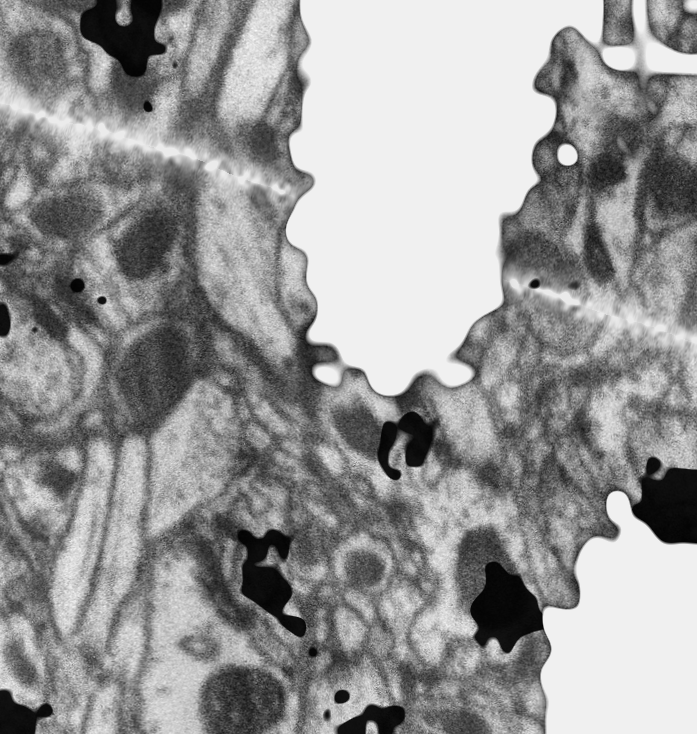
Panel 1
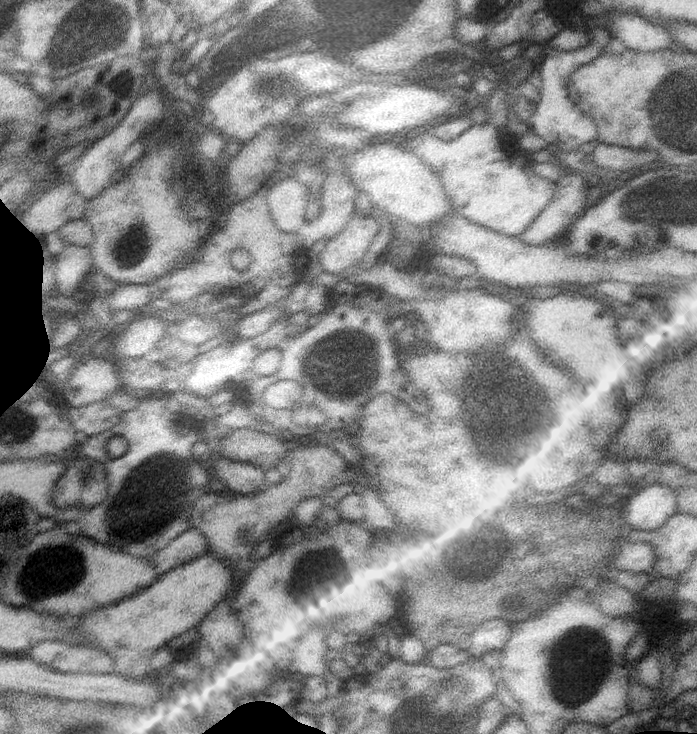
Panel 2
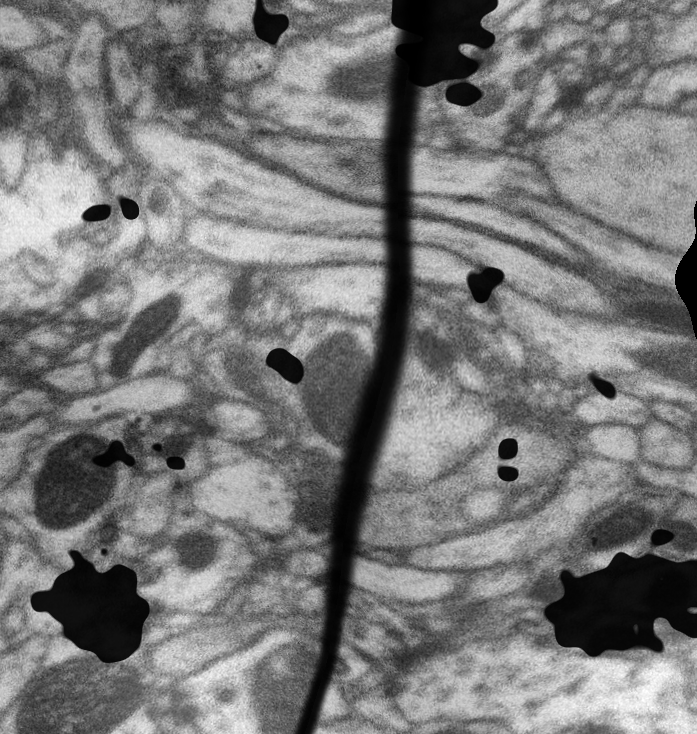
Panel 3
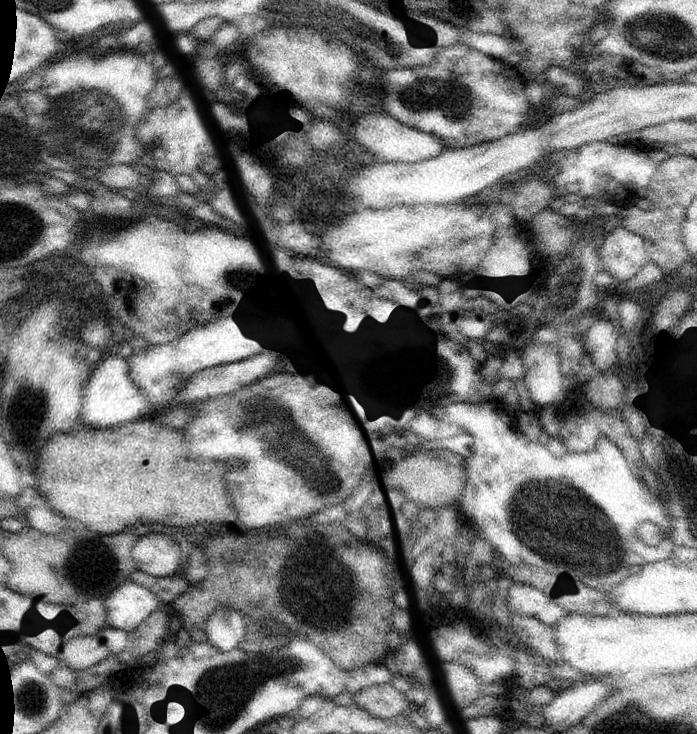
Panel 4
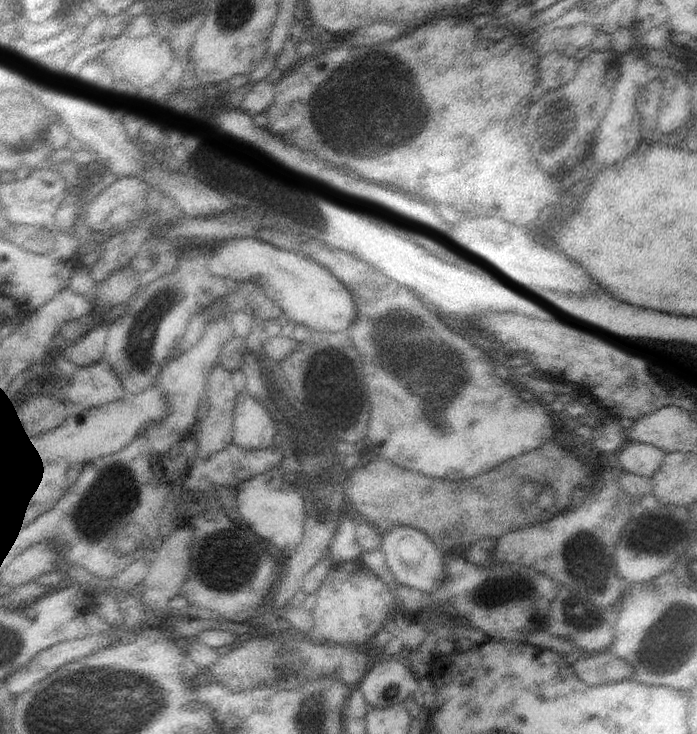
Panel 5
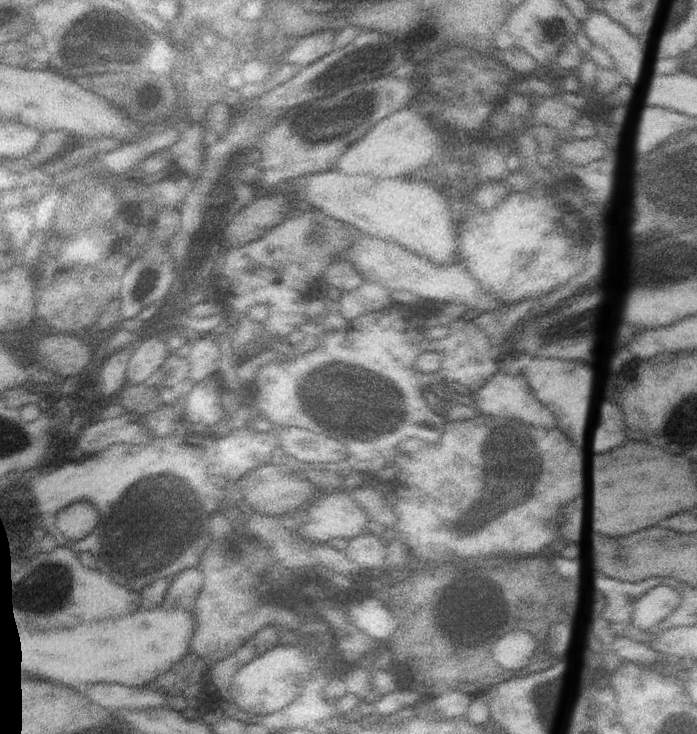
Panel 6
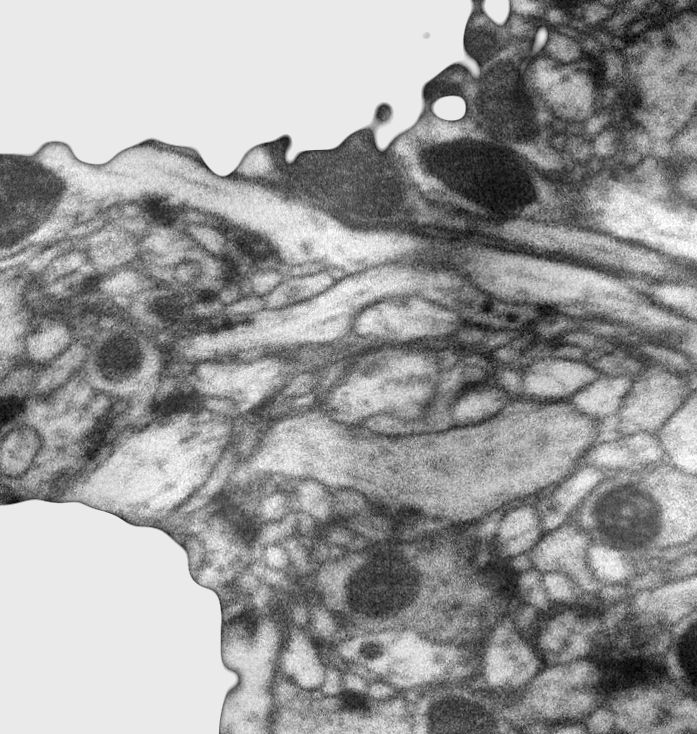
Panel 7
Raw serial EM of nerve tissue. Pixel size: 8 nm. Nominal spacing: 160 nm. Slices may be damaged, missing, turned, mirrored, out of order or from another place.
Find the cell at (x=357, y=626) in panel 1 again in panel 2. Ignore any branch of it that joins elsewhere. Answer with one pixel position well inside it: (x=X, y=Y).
(x=136, y=339)

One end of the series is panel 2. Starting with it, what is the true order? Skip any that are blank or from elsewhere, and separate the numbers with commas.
2, 6, 4, 1, 7, 3, 5

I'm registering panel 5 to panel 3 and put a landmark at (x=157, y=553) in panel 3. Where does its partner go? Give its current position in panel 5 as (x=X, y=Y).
(x=183, y=572)

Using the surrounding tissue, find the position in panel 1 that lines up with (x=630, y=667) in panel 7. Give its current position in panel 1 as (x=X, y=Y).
(x=609, y=23)

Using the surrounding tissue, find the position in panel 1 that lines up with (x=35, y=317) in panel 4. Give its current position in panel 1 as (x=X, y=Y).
(x=252, y=20)

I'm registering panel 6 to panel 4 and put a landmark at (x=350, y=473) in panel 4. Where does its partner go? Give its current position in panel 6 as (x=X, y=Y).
(x=432, y=518)

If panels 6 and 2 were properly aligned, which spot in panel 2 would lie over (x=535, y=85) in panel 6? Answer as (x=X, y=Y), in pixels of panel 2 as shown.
(x=500, y=41)

